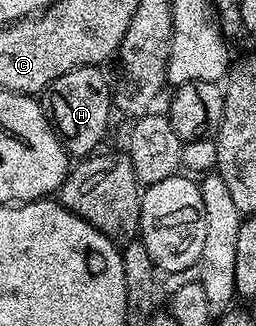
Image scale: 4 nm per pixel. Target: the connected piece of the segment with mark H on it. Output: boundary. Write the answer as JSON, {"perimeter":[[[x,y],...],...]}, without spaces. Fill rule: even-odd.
{"perimeter":[[[99,66],[89,68],[78,68],[77,70],[69,70],[69,74],[61,74],[61,78],[57,78],[45,90],[45,111],[47,119],[50,120],[52,128],[59,135],[59,141],[68,153],[75,158],[86,158],[96,151],[95,148],[103,140],[103,135],[107,132],[107,122],[113,113],[113,88],[103,77],[104,69]]]}

